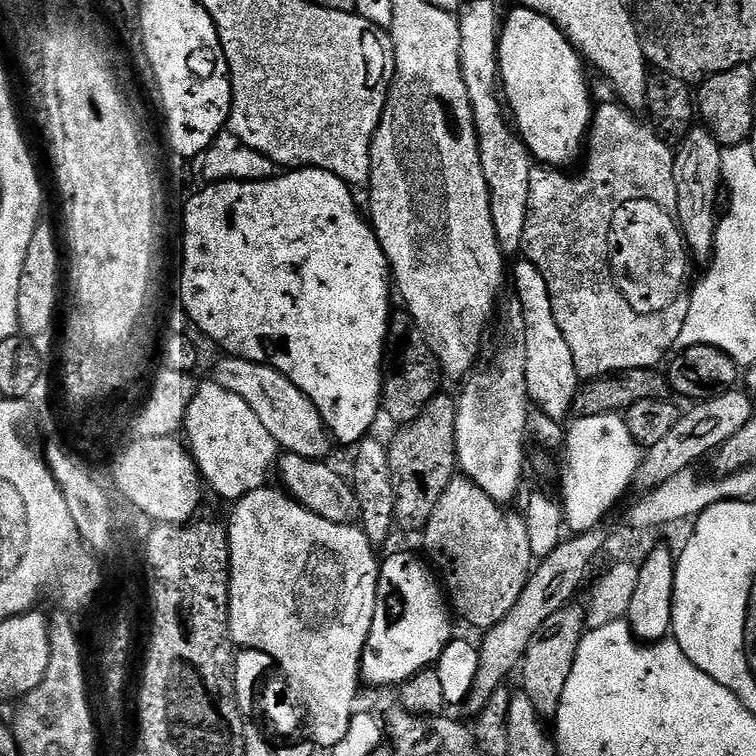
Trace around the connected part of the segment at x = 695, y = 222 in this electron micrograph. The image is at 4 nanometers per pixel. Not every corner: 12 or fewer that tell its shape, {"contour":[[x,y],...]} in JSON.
{"contour":[[703,126],[675,149],[675,217],[693,261],[716,244],[722,148]]}

